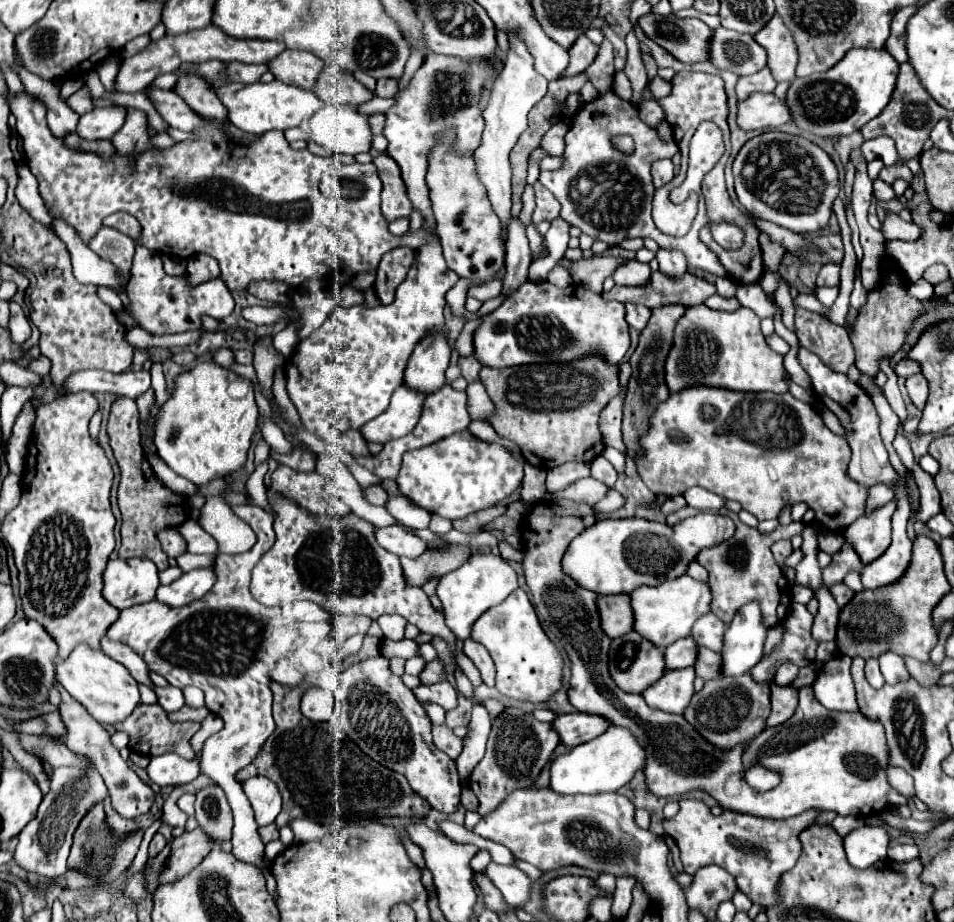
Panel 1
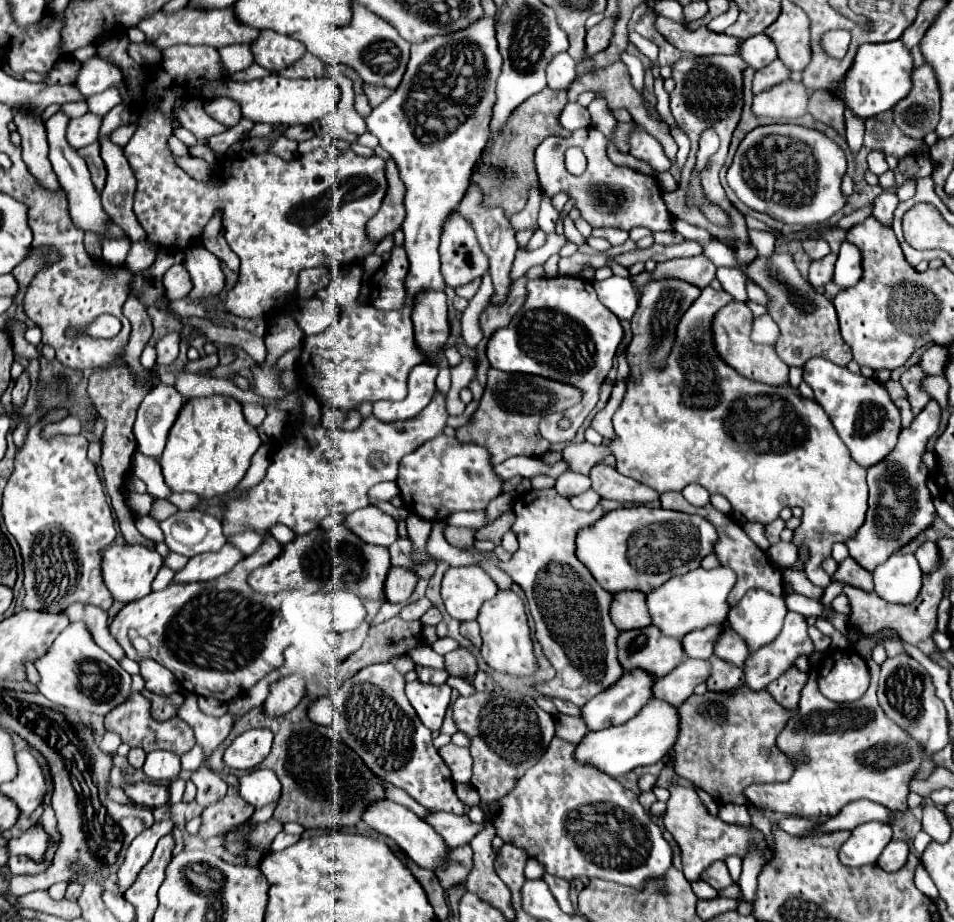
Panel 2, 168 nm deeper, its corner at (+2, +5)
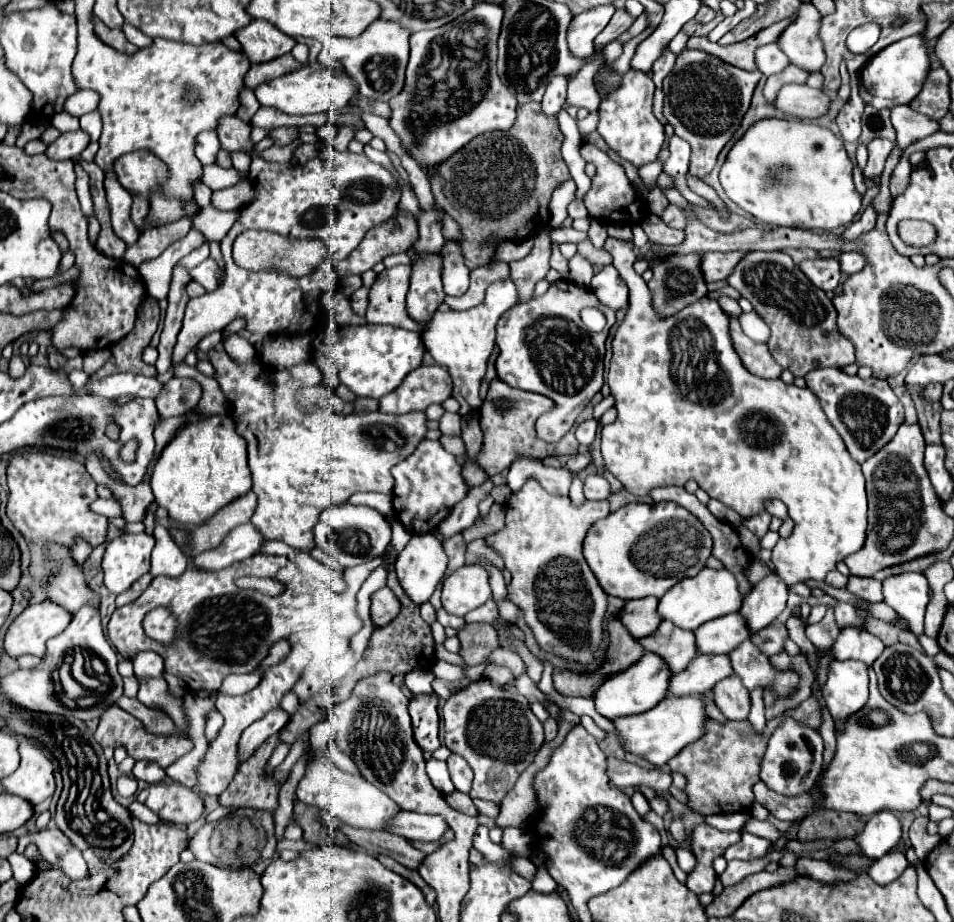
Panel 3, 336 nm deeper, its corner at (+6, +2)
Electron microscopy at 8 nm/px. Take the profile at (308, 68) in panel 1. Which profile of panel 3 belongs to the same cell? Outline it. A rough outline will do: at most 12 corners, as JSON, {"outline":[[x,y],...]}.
{"outline":[[263,19],[233,35],[251,63],[277,59],[295,45]]}

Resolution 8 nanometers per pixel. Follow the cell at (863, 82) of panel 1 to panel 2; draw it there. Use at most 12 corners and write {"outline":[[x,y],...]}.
{"outline":[[903,42],[859,46],[831,90],[857,118],[891,110],[911,90]]}

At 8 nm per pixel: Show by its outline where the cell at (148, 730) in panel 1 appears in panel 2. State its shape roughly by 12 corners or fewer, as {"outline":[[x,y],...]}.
{"outline":[[131,694],[105,716],[105,728],[131,748],[185,754],[193,728],[157,722],[151,700]]}

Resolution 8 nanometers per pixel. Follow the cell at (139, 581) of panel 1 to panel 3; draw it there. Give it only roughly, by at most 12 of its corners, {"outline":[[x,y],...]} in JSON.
{"outline":[[119,535],[103,557],[105,585],[127,591],[151,567],[155,537]]}

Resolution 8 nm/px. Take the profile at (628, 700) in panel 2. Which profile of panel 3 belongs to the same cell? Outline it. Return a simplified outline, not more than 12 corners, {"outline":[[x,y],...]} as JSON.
{"outline":[[645,653],[595,695],[607,719],[645,713],[667,697],[669,665]]}

